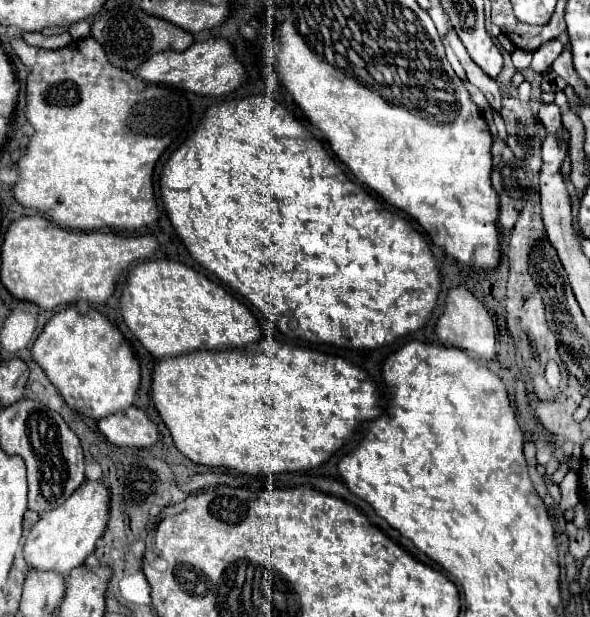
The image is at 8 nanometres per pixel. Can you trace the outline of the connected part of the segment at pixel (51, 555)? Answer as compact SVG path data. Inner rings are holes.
M85 480L65 504L45 512L35 526L31 528L25 548L23 560L29 568L37 570L55 570L67 578L67 574L81 566L89 554L95 550L95 542L103 534L109 520L109 490L103 480Z

